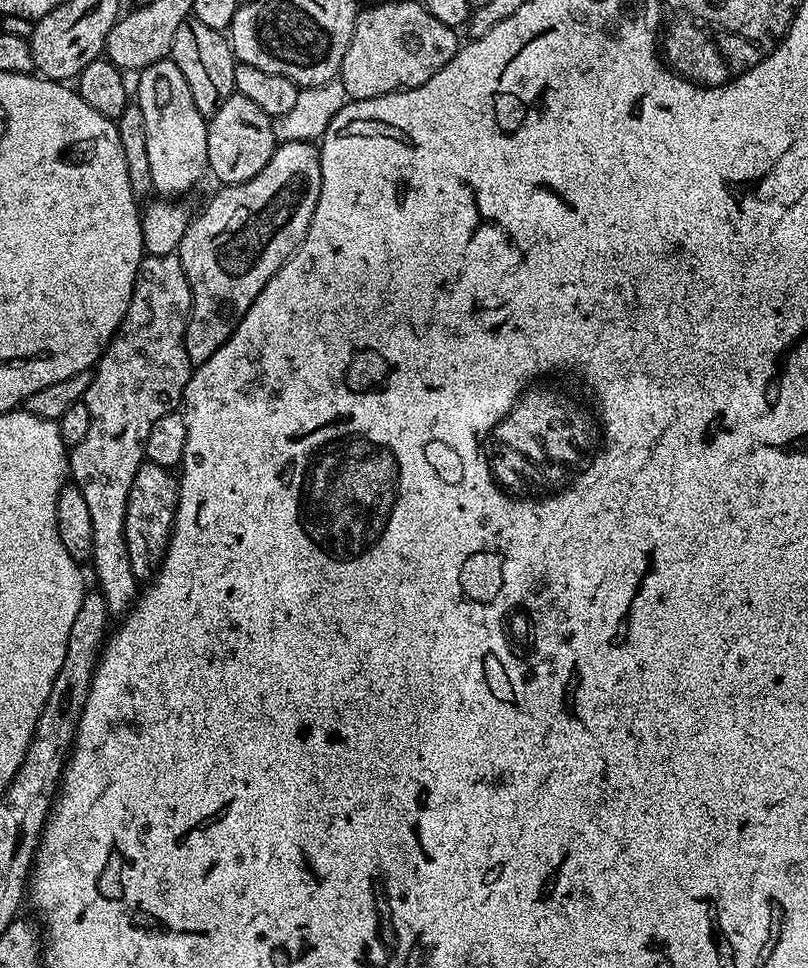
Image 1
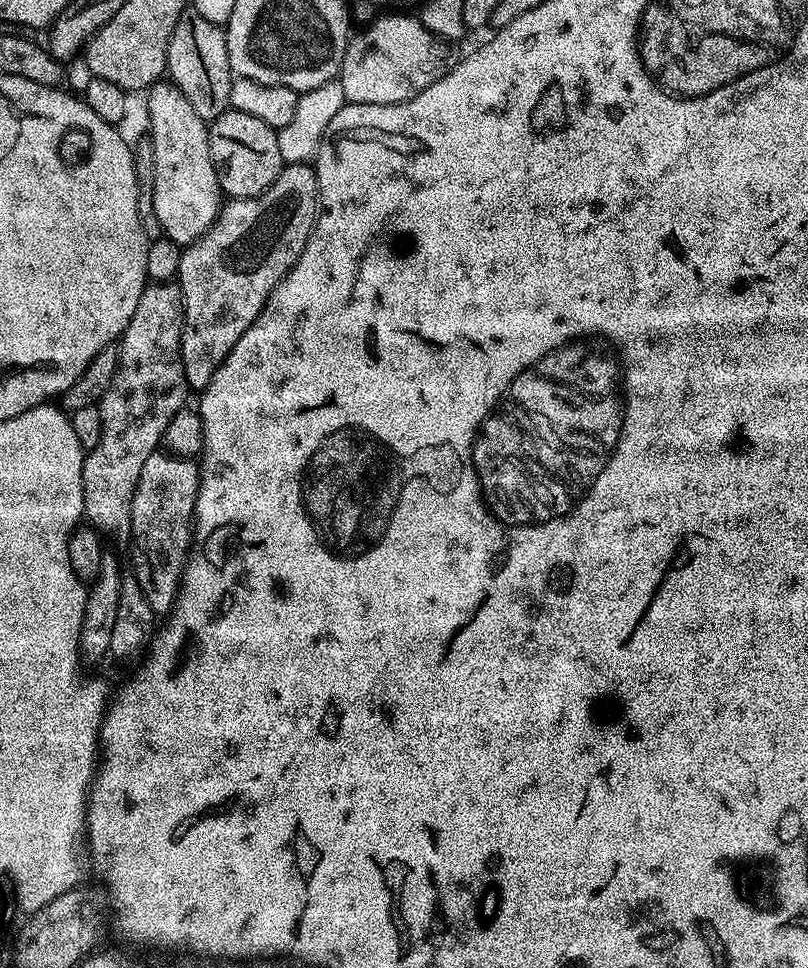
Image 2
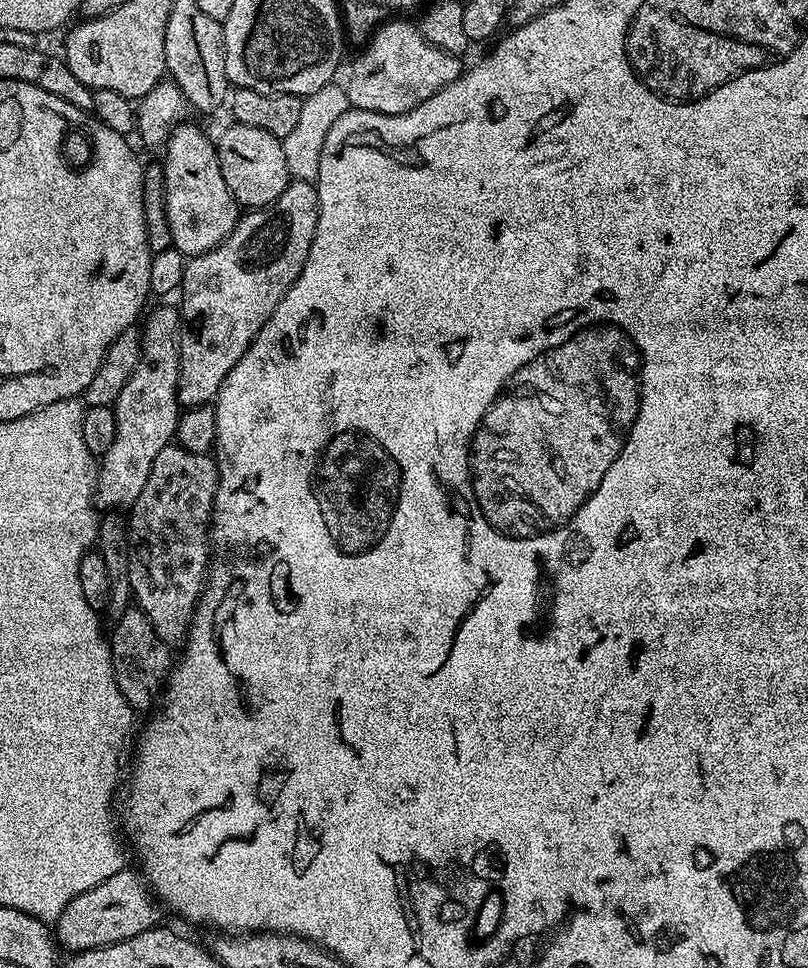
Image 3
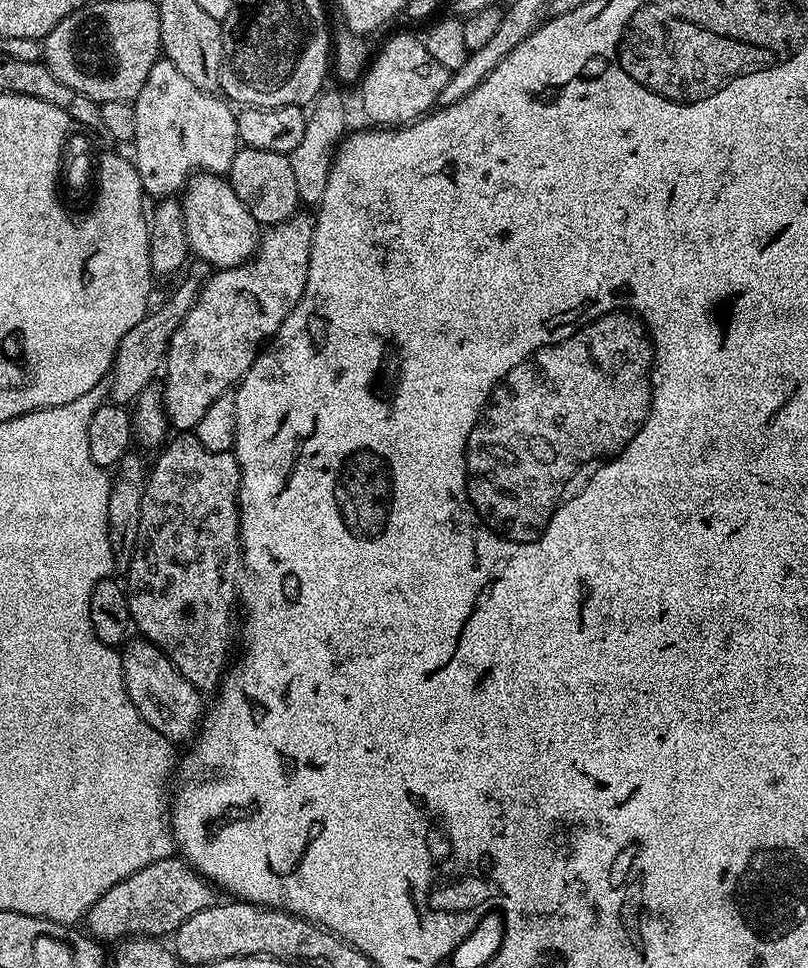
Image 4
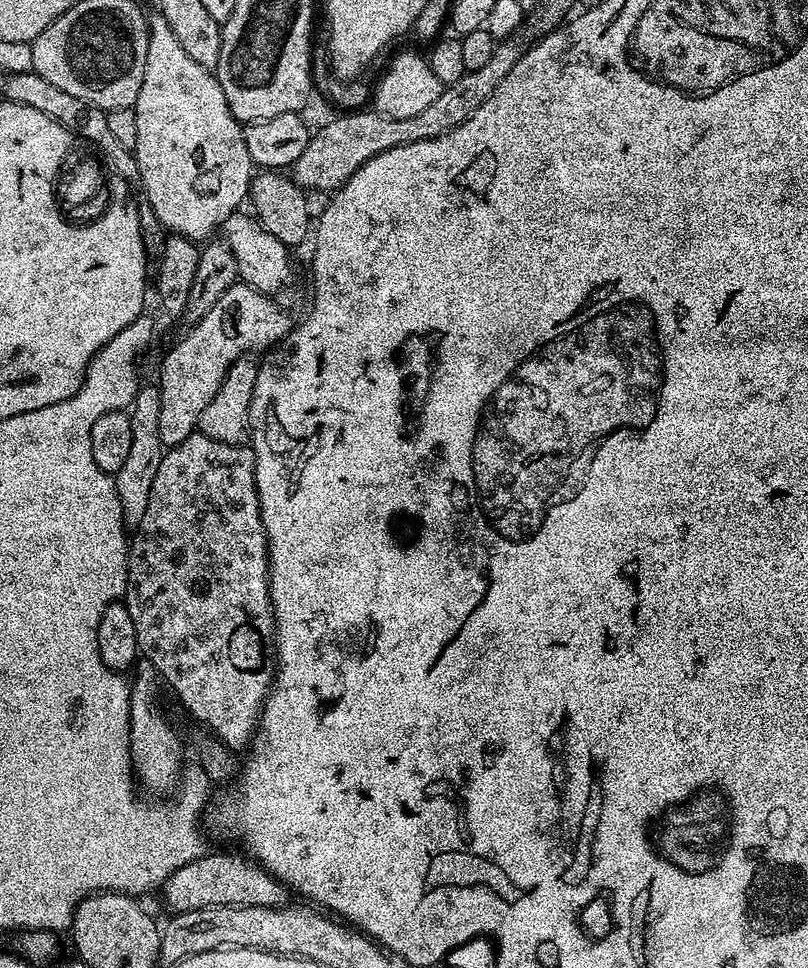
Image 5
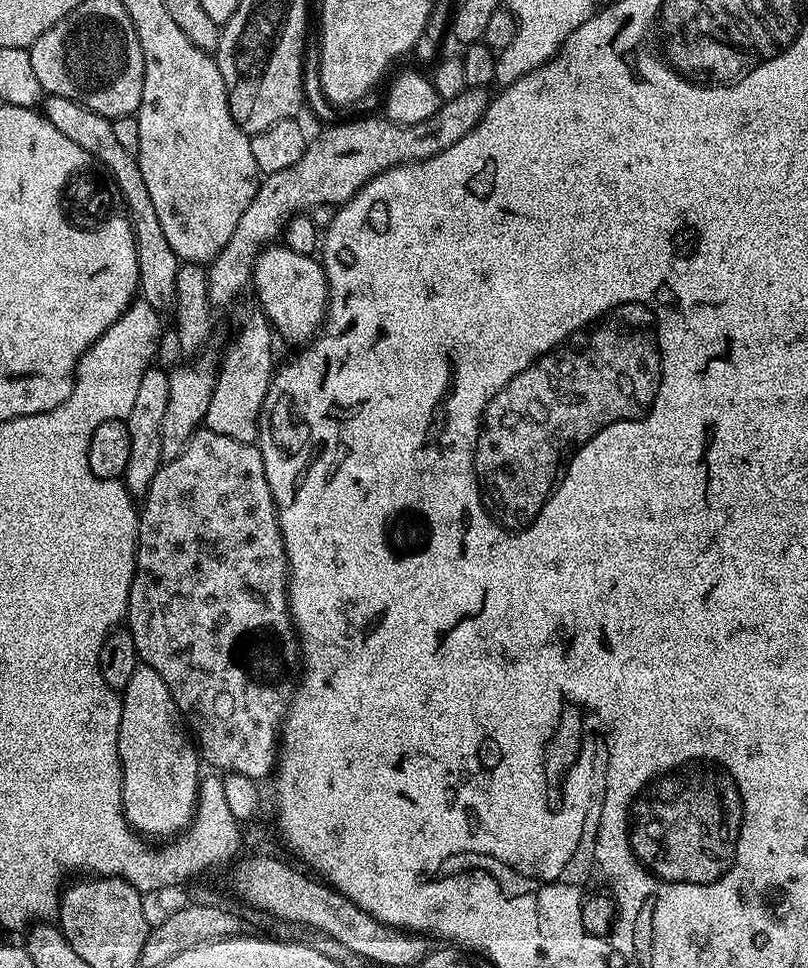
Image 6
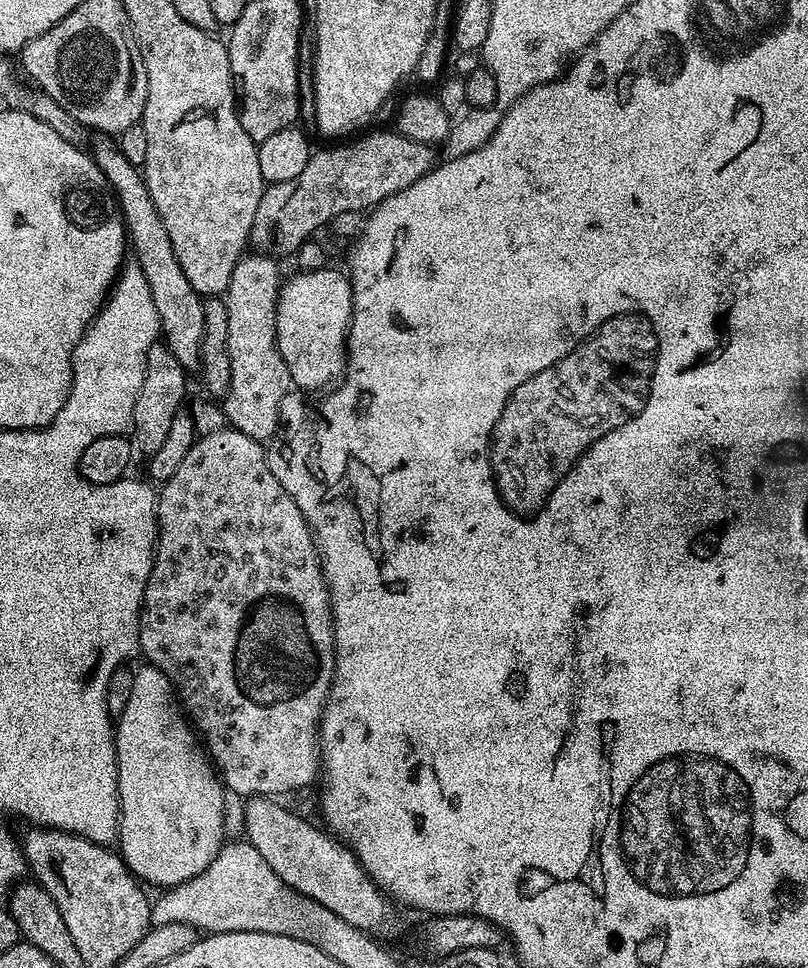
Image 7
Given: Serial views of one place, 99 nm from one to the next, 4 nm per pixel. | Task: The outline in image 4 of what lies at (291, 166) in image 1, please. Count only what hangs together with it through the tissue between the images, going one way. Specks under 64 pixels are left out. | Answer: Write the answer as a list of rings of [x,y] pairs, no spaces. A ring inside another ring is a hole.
[[[292,215],[288,220],[271,225],[261,235],[260,245],[251,260],[239,264],[237,268],[221,268],[209,275],[200,290],[199,298],[196,299],[196,305],[188,311],[178,330],[174,330],[162,369],[164,412],[168,416],[169,425],[177,433],[188,434],[196,429],[210,402],[225,395],[248,373],[250,366],[260,355],[262,345],[276,335],[276,331],[290,314],[290,310],[298,306],[306,290],[313,227],[314,220],[311,215]]]

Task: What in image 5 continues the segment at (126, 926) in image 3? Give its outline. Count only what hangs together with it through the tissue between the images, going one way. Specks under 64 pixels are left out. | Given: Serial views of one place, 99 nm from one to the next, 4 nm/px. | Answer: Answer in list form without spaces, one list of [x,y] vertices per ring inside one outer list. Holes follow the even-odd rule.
[[[212,852],[174,870],[162,885],[164,896],[173,913],[202,910],[214,906],[266,906],[278,908],[289,903],[290,889],[277,876],[247,855],[231,856],[228,852]]]

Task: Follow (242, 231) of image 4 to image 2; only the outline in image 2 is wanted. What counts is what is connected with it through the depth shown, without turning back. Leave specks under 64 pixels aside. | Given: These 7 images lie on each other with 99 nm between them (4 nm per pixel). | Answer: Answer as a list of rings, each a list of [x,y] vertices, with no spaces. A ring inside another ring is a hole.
[[[171,82],[153,84],[146,96],[154,150],[154,211],[163,235],[177,246],[187,246],[206,234],[222,207],[222,191],[208,145],[209,125],[194,114],[186,94]]]

